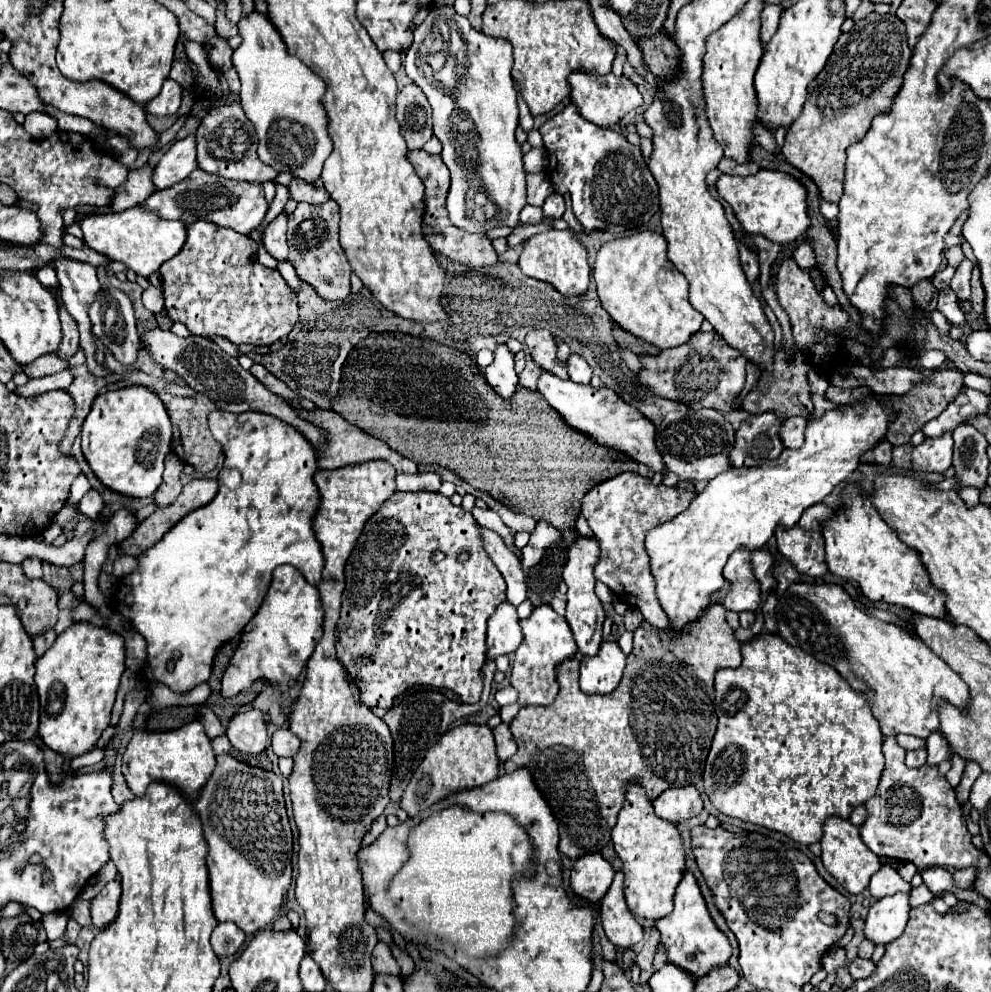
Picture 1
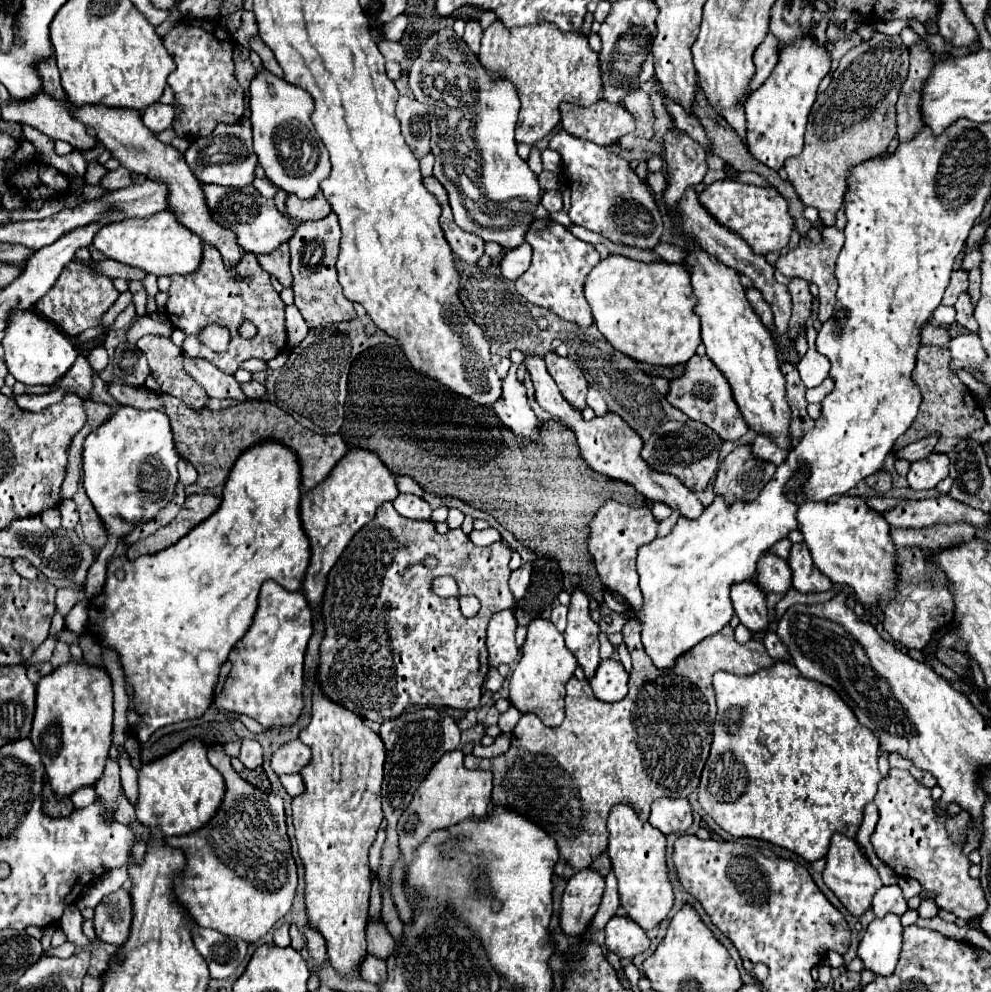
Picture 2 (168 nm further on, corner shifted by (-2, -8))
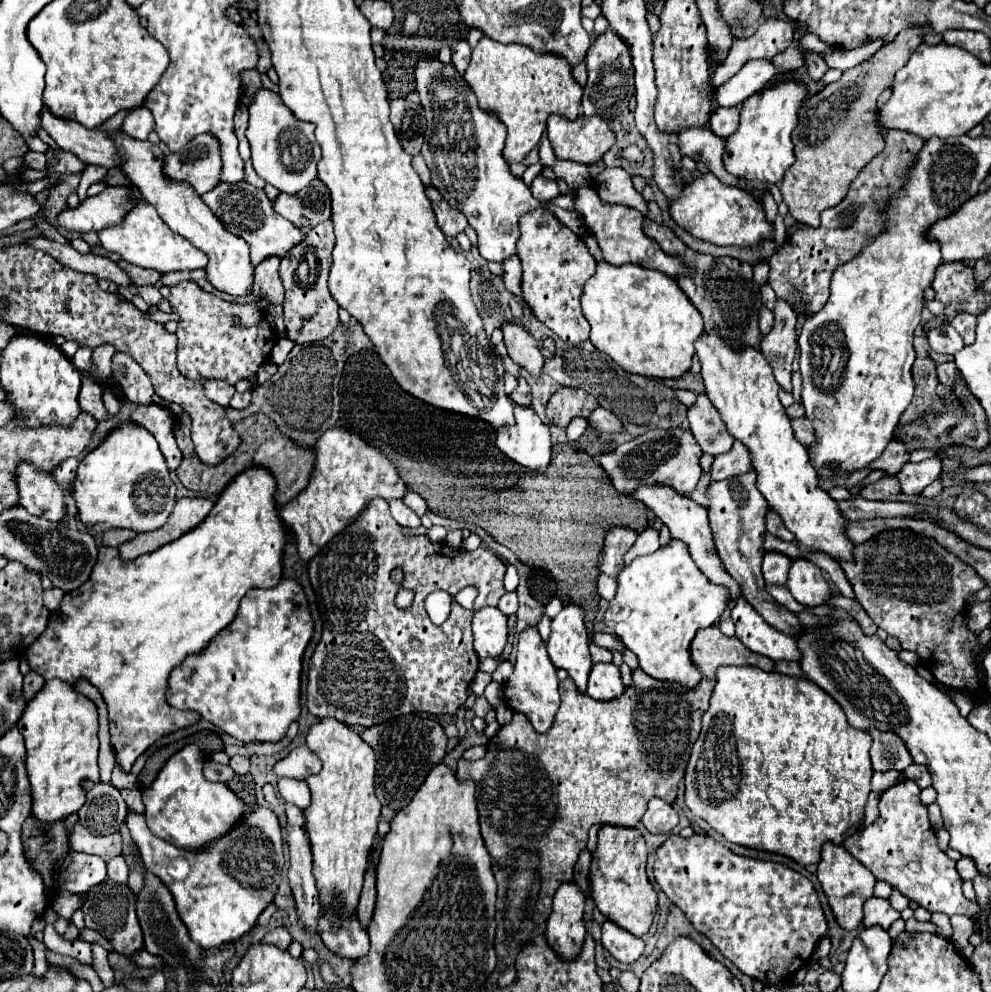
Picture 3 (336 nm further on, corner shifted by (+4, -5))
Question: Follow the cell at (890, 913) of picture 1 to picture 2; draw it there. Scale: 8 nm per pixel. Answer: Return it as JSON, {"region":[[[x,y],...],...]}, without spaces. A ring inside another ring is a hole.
{"region":[[[887,913],[881,919],[873,919],[859,943],[859,957],[865,969],[877,975],[891,975],[899,963],[899,953],[903,947],[903,925],[901,917]]]}

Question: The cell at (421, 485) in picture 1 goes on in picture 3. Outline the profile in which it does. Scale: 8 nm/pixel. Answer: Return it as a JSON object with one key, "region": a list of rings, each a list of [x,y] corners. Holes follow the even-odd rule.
{"region":[[[391,500],[389,504],[391,504],[391,516],[397,520],[397,524],[409,528],[417,528],[421,524],[419,516],[413,514],[413,510],[409,510],[409,506],[405,506],[403,500]]]}

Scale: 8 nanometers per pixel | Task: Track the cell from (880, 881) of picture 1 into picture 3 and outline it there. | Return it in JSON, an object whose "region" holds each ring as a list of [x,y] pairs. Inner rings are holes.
{"region":[[[869,898],[869,902],[865,902],[865,916],[863,916],[863,926],[881,926],[883,930],[889,930],[889,926],[901,918],[897,910],[891,908],[891,904],[883,898]]]}

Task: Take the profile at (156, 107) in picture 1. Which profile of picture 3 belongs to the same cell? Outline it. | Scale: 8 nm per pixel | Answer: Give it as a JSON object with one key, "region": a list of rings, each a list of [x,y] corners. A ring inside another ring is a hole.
{"region":[[[145,106],[131,110],[121,124],[121,132],[135,140],[147,140],[151,130],[153,130],[153,116],[149,114],[149,110],[145,110]]]}

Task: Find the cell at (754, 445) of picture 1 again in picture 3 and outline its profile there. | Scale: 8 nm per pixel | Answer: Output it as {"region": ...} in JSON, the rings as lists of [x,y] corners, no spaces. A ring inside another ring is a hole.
{"region":[[[747,472],[729,480],[711,482],[709,484],[709,522],[713,528],[715,548],[719,558],[723,560],[727,572],[739,582],[743,588],[745,600],[763,616],[767,624],[771,624],[775,630],[797,638],[803,632],[803,624],[799,618],[791,612],[787,612],[785,606],[777,604],[767,592],[765,592],[765,580],[761,576],[761,562],[763,562],[763,536],[765,536],[765,514],[769,510],[763,494],[755,486],[757,478],[755,472]]]}

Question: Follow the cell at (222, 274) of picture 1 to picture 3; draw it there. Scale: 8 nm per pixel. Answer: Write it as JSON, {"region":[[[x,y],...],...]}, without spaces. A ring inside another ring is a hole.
{"region":[[[181,282],[177,286],[171,286],[171,298],[169,302],[173,304],[173,312],[179,314],[179,328],[177,328],[177,366],[183,376],[189,380],[223,380],[237,384],[243,378],[249,378],[257,374],[259,366],[269,360],[271,348],[277,342],[275,330],[269,326],[269,322],[263,320],[263,314],[257,308],[257,302],[253,304],[229,304],[215,294],[209,294],[201,290],[195,282]],[[233,318],[239,318],[239,326],[233,324]]]}

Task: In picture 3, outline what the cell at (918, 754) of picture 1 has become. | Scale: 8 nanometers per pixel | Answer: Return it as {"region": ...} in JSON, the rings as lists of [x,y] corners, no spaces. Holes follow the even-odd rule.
{"region":[[[867,730],[873,738],[871,744],[871,762],[873,770],[877,772],[887,772],[887,770],[897,770],[903,772],[913,760],[909,750],[905,750],[905,742],[897,738],[893,732],[881,732],[881,730]]]}

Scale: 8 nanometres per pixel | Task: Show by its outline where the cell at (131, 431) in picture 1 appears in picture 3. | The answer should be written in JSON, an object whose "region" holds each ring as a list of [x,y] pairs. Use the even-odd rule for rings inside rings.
{"region":[[[123,424],[113,430],[99,448],[83,458],[73,480],[73,500],[79,520],[95,532],[111,528],[153,532],[165,526],[177,502],[175,484],[159,444],[139,424]]]}

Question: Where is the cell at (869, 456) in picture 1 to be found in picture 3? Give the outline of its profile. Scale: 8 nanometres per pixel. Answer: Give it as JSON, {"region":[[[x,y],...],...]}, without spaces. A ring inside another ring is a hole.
{"region":[[[885,476],[881,480],[877,480],[875,484],[869,484],[861,490],[861,496],[867,500],[887,500],[891,494],[899,494],[899,482],[895,476]]]}

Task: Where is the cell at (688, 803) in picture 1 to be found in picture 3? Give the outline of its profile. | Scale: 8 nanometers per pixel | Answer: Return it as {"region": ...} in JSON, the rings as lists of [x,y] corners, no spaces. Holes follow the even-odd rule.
{"region":[[[651,798],[647,802],[647,812],[643,814],[641,822],[651,834],[667,834],[677,826],[679,814],[671,804],[663,802],[661,798]]]}

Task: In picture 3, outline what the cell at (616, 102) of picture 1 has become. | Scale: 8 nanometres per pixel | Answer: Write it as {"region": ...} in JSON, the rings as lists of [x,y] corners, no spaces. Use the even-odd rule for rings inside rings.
{"region":[[[553,114],[547,120],[547,132],[557,160],[595,164],[615,144],[613,130],[599,116],[567,120]]]}

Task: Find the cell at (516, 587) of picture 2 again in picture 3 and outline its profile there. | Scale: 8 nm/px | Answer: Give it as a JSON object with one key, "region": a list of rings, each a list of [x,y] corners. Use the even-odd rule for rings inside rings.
{"region":[[[509,592],[505,594],[501,600],[499,600],[499,606],[497,606],[505,616],[511,616],[517,612],[517,594],[515,592]]]}

